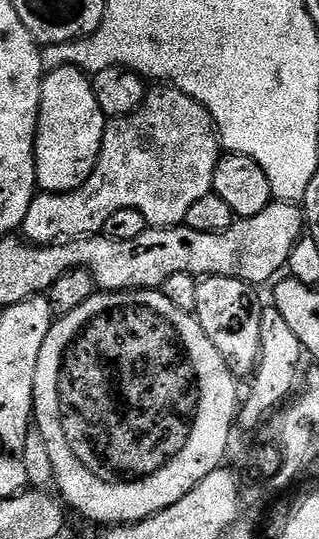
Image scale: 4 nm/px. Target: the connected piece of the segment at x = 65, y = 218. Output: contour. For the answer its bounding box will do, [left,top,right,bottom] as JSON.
[22,85,220,245]

